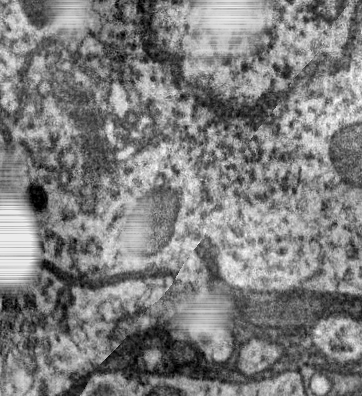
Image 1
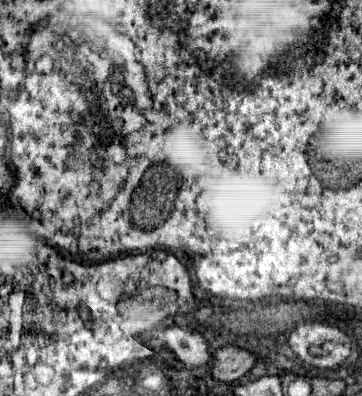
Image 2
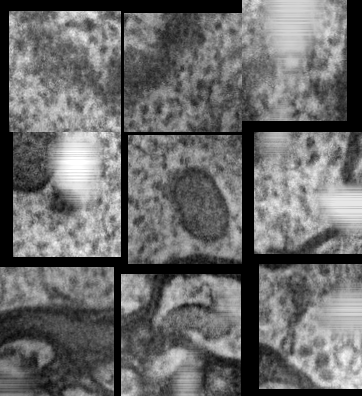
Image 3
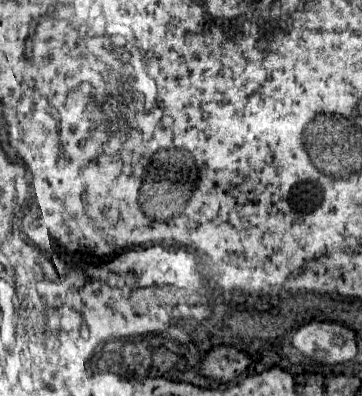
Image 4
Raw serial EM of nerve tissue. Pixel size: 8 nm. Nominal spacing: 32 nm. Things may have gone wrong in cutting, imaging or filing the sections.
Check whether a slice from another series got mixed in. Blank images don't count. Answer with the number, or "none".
none

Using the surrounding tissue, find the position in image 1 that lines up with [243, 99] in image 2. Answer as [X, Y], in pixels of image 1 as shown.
[243, 122]

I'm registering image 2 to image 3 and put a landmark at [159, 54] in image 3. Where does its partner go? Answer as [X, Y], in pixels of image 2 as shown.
[194, 33]

